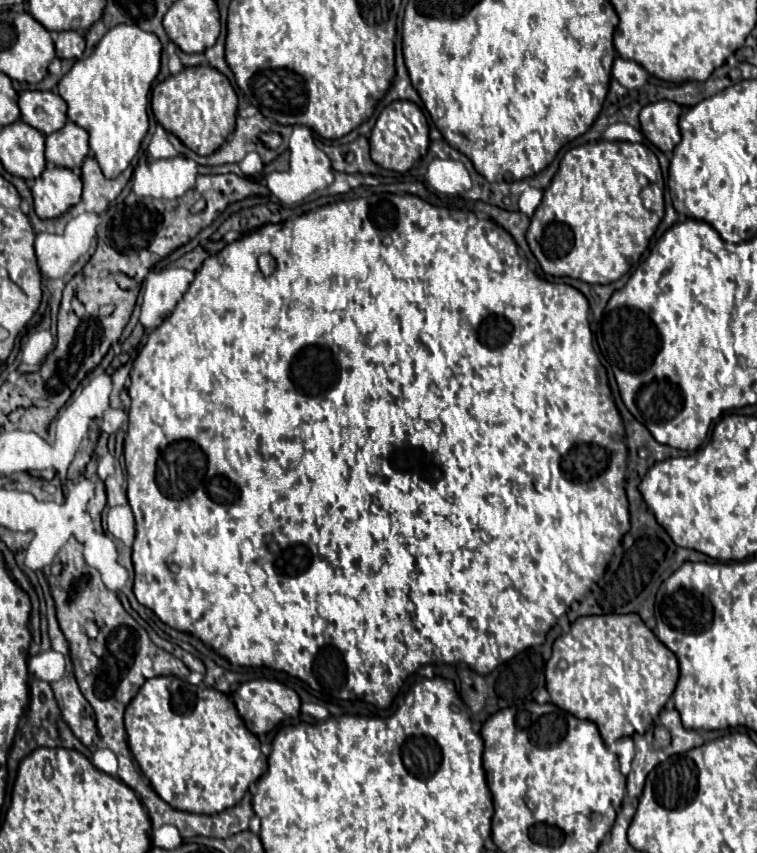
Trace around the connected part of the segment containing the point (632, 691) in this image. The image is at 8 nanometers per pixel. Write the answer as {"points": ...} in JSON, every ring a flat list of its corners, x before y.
{"points":[[638,614,580,616,572,622,568,634,556,638,554,652,546,664,546,688,550,692,550,702,576,718,594,722,606,744,612,744,622,736,632,736,634,732,646,732,654,724,666,700,672,696,678,678,680,668,676,656,656,638]]}

